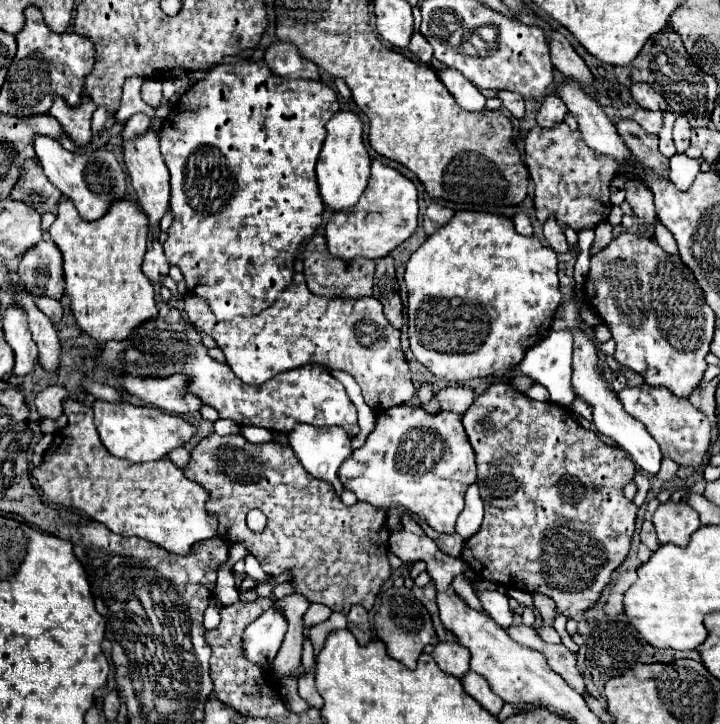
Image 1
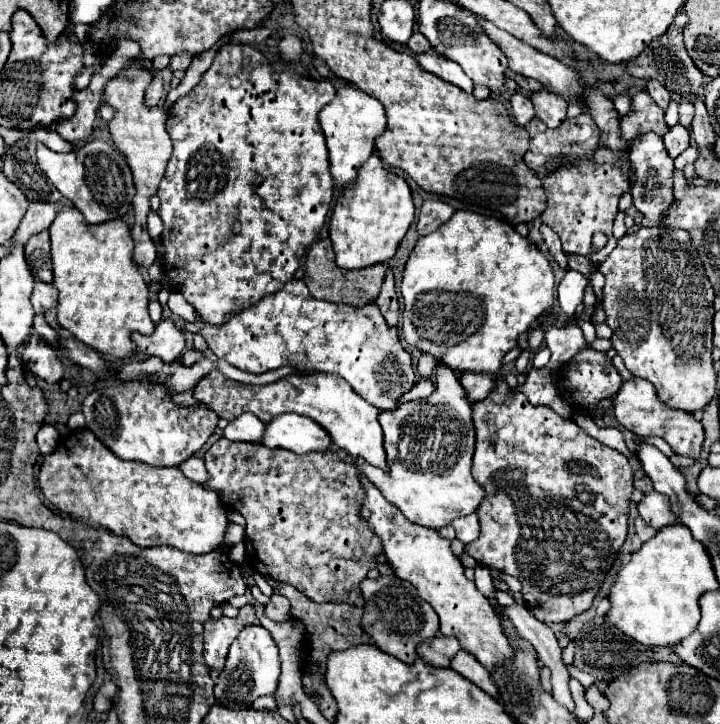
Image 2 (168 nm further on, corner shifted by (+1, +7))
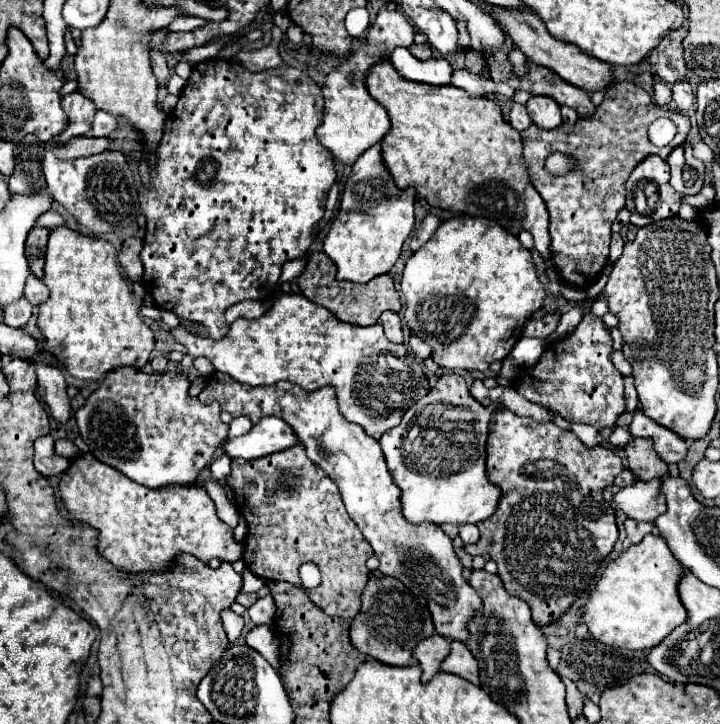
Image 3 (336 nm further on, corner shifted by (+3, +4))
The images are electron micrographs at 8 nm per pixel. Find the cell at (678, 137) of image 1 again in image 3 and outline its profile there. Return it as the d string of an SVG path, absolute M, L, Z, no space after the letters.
M677 82L677 84L673 84L673 100L677 102L677 108L679 108L679 112L687 112L689 108L691 108L691 104L693 104L693 88L689 86L689 82Z

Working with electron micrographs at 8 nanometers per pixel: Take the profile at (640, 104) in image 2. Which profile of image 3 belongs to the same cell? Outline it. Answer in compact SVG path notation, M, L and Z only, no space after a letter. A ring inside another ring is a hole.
M617 82L605 92L605 100L597 106L589 118L579 118L575 124L559 124L553 130L541 130L531 124L521 132L523 158L529 164L531 182L541 194L549 210L549 234L551 234L551 260L561 282L575 288L589 288L597 280L591 280L603 272L609 256L611 224L619 210L625 208L625 182L633 168L651 154L667 160L669 152L681 146L687 138L691 122L687 116L657 108L651 96L637 84ZM667 116L677 126L677 136L665 148L657 148L647 138L647 128L653 120ZM561 152L577 160L577 170L565 176L553 176L545 170L549 154Z

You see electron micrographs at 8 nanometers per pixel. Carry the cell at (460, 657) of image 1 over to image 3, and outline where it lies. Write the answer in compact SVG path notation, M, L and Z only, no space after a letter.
M433 634L427 640L419 642L413 648L413 656L417 658L423 674L421 674L421 682L427 684L437 672L439 672L439 664L445 660L445 656L449 654L449 640Z

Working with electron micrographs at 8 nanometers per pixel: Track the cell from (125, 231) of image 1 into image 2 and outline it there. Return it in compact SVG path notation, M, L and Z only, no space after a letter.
M65 205L49 233L53 285L59 289L59 325L99 353L129 357L135 351L129 335L133 331L151 335L155 329L149 317L149 287L133 261L131 227L123 219L107 221L107 225L87 225L73 205Z

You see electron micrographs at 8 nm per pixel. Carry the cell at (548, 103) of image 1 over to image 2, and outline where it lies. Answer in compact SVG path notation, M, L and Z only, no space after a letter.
M541 89L531 95L531 101L535 105L535 115L551 129L559 127L565 119L567 103L557 93L551 93L547 89Z

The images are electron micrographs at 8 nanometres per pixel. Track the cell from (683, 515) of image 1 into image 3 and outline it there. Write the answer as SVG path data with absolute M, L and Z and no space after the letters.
M637 480L629 486L623 486L613 494L613 502L633 520L653 522L659 514L665 512L665 496L661 496L661 480Z

